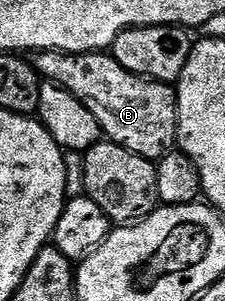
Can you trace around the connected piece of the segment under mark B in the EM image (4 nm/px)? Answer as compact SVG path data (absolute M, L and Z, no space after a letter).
M43 50L33 55L32 61L34 69L45 81L72 92L72 96L76 96L76 100L80 100L92 116L96 116L103 135L109 141L128 148L128 152L136 152L136 156L151 160L163 158L169 150L175 149L178 140L178 92L171 83L157 82L136 72L128 72L128 68L121 66L110 52L65 54L63 50Z

